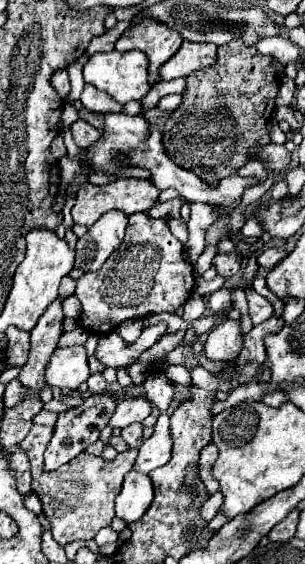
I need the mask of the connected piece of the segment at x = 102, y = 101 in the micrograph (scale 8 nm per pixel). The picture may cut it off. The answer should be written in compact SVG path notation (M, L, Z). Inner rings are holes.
M85 84L79 100L81 100L83 108L87 108L91 112L121 112L123 110L123 104L115 102L109 94L97 90L91 84Z

